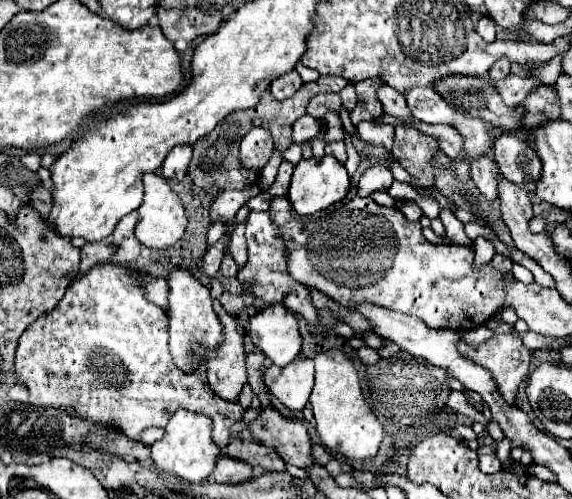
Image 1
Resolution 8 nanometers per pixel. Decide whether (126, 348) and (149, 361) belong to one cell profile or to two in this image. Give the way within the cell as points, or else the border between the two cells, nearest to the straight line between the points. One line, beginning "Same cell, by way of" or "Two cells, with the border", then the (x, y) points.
Same cell, by way of (144, 366)

